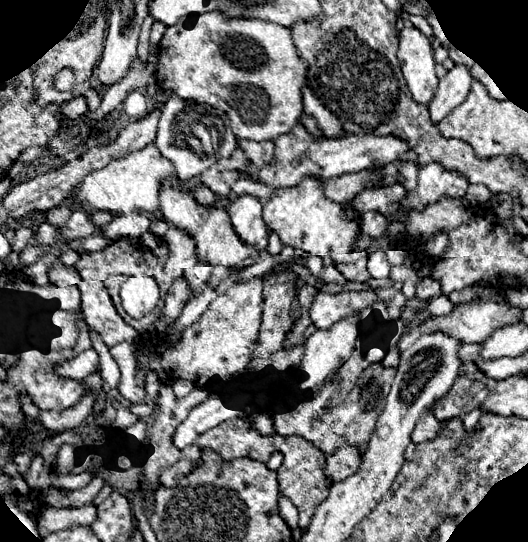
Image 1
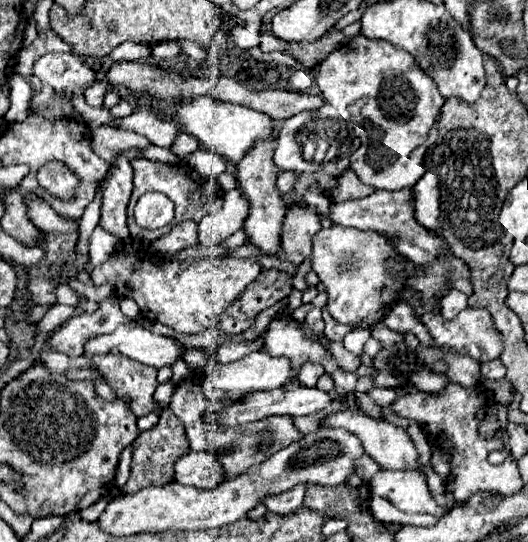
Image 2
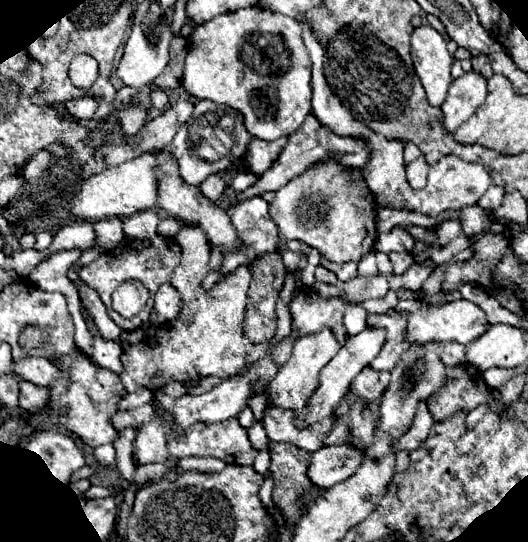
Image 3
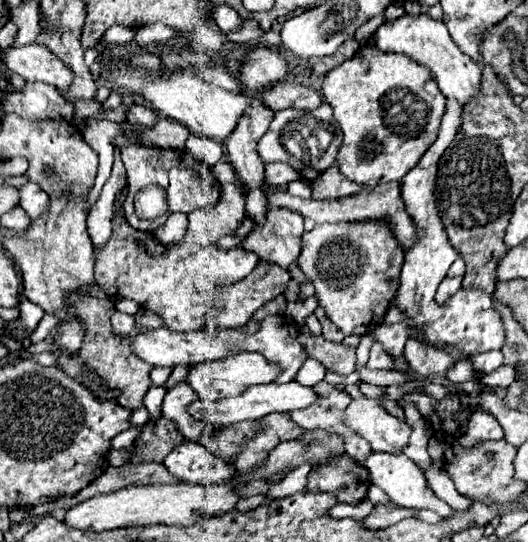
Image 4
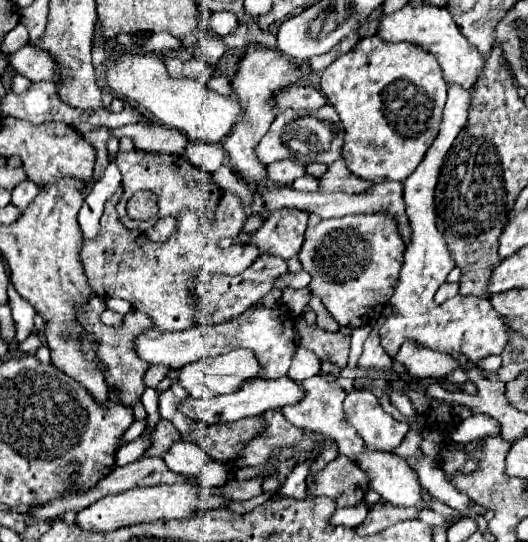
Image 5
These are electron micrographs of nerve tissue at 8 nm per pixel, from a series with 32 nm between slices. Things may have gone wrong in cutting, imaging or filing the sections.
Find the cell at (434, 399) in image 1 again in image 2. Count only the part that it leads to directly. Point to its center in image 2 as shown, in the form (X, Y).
(326, 459)

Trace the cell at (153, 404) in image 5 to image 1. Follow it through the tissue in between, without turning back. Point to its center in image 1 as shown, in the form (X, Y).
(263, 424)

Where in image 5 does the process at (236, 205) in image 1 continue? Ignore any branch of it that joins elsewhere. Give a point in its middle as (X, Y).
(283, 234)

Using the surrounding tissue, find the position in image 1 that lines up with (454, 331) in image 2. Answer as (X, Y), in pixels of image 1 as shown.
(424, 192)

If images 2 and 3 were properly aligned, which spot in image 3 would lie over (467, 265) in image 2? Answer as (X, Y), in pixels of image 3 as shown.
(403, 135)

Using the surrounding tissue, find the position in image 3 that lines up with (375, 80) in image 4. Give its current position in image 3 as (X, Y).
(220, 48)

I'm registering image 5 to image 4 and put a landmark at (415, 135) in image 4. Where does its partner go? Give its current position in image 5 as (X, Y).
(417, 133)

